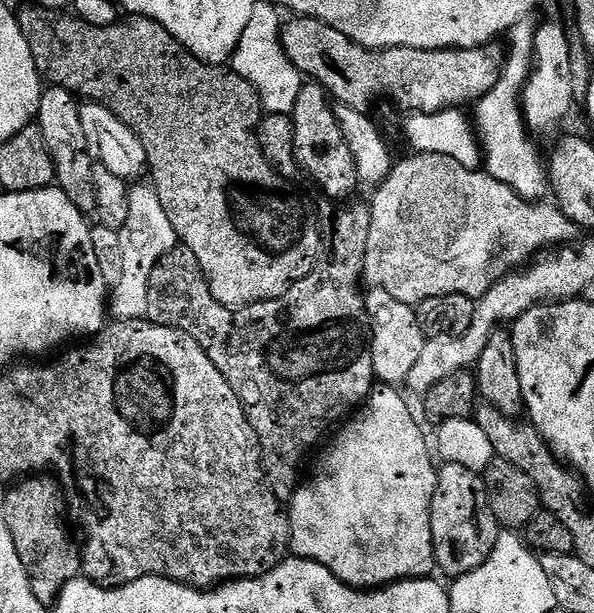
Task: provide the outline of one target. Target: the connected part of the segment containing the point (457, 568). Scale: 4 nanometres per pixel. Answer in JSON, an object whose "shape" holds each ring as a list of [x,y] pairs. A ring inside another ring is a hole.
{"shape":[[[442,462],[437,473],[437,492],[433,498],[433,546],[435,563],[452,577],[460,577],[479,569],[489,560],[495,549],[497,538],[501,536],[503,527],[497,522],[498,512],[493,511],[489,503],[490,490],[486,480],[478,472],[463,469],[463,465]]]}

